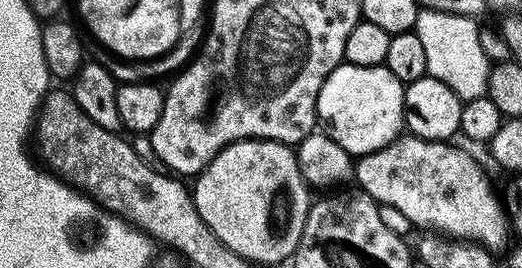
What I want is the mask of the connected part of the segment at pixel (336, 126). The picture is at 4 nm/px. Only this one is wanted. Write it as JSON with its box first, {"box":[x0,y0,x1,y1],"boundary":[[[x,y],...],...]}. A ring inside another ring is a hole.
{"box":[316,63,405,158],"boundary":[[[342,63],[322,82],[322,90],[318,94],[318,110],[316,119],[330,139],[348,152],[353,158],[359,158],[377,152],[394,142],[405,131],[404,123],[404,90],[405,84],[390,70],[383,66],[354,66]]]}

